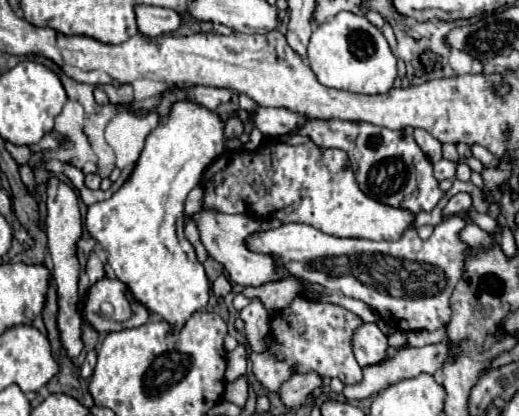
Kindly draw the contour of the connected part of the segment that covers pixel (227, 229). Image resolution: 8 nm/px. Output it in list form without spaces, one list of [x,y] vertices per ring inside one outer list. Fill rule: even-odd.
[[[201,209],[201,211],[197,211],[197,215],[191,215],[191,219],[199,229],[199,237],[201,237],[201,243],[205,245],[207,253],[225,267],[229,279],[235,281],[237,285],[257,287],[267,281],[277,281],[277,279],[287,277],[285,271],[277,271],[273,267],[271,257],[253,253],[245,247],[245,235],[259,231],[259,223],[249,219],[249,215],[225,215],[225,213],[217,213],[213,209]]]

